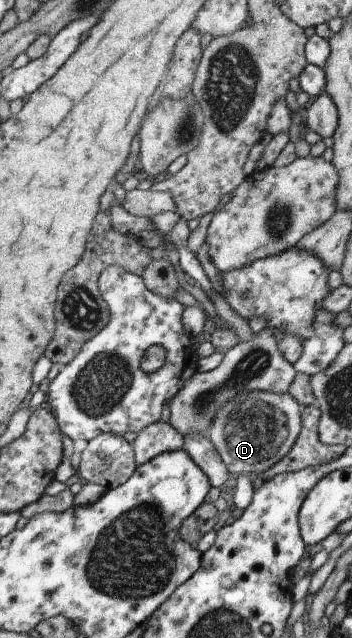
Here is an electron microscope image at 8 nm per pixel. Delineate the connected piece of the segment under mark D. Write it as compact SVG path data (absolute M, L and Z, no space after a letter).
M287 393L236 394L223 404L209 427L207 437L231 476L260 474L272 467L294 445L301 428L301 407Z

